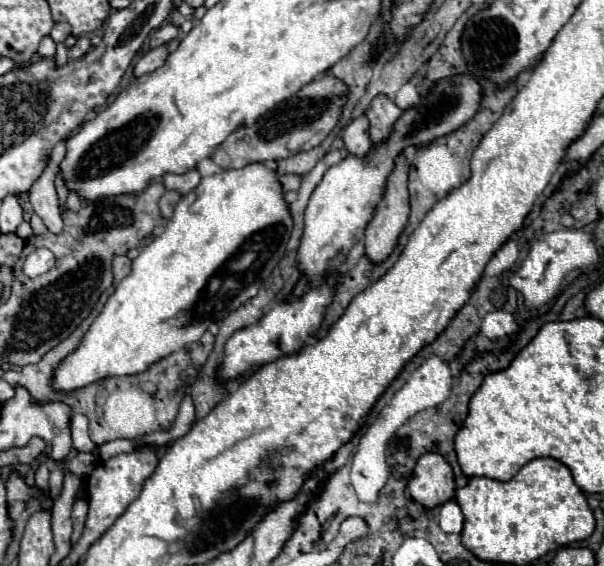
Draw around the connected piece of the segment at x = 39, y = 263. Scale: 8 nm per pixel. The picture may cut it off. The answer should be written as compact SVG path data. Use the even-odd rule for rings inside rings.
M36 249L36 251L32 251L32 253L26 257L26 261L24 261L24 273L26 273L28 277L44 275L46 271L50 271L50 269L54 267L54 263L56 263L56 259L54 259L54 255L52 255L50 251L46 251L46 249Z

